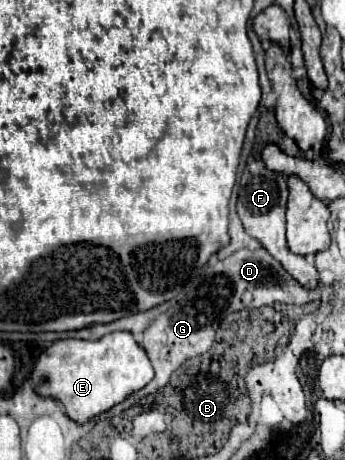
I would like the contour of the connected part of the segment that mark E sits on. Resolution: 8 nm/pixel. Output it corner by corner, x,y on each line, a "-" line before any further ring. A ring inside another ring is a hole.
112,332
102,340
58,340
46,348
30,374
34,392
42,398
54,398
64,404
68,418
84,424
124,402
132,392
144,388
154,378
146,352
136,344
130,332

